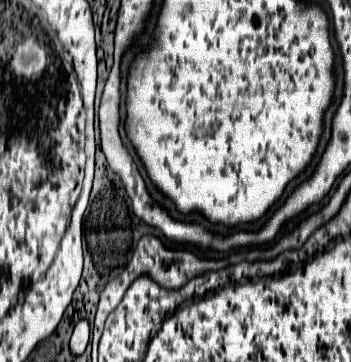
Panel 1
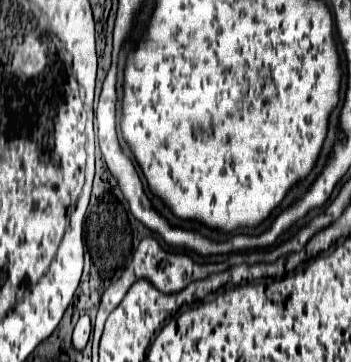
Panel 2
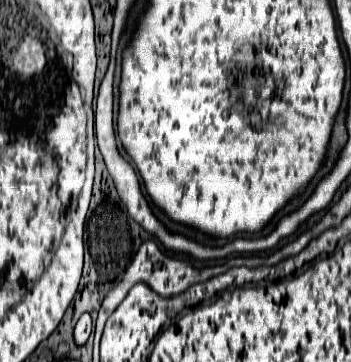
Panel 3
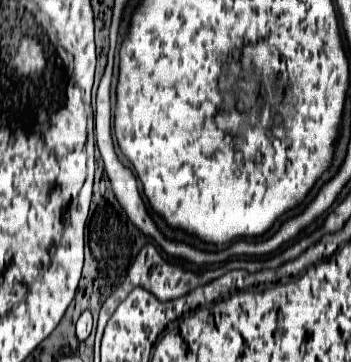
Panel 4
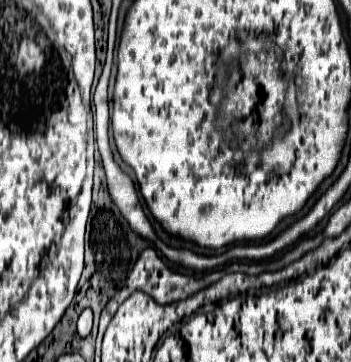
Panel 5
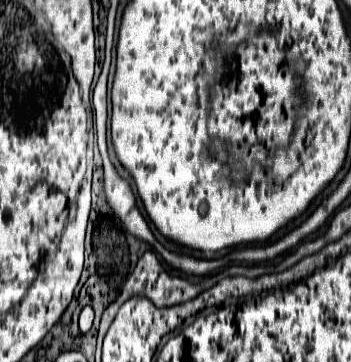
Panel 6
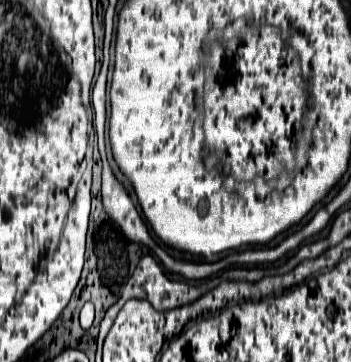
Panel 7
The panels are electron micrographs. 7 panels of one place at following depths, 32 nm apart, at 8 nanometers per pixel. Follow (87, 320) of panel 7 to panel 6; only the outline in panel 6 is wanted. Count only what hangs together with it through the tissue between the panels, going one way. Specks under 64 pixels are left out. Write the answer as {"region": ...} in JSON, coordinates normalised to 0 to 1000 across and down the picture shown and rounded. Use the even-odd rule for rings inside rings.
{"region":[[[239,845],[234,862],[228,862],[228,912],[234,912],[234,923],[245,923],[262,906],[262,884],[268,884],[262,845]]]}

